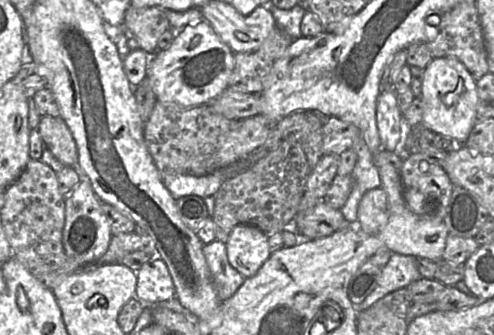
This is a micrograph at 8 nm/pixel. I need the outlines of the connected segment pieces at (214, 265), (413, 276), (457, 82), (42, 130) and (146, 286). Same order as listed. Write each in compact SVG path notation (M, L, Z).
M217 239L209 244L204 244L203 254L220 301L232 297L246 278L230 265L226 244Z
M392 253L387 264L382 268L376 288L358 306L357 312L363 311L378 300L398 289L406 288L410 283L423 278L417 269L417 258L409 255Z
M455 57L433 58L422 75L420 98L423 102L422 125L452 139L456 145L464 146L478 119L476 79L464 64Z
M42 116L37 130L54 157L66 167L74 167L78 161L75 140L61 117Z
M158 256L136 272L136 298L145 305L156 305L175 297L175 286L166 263Z

